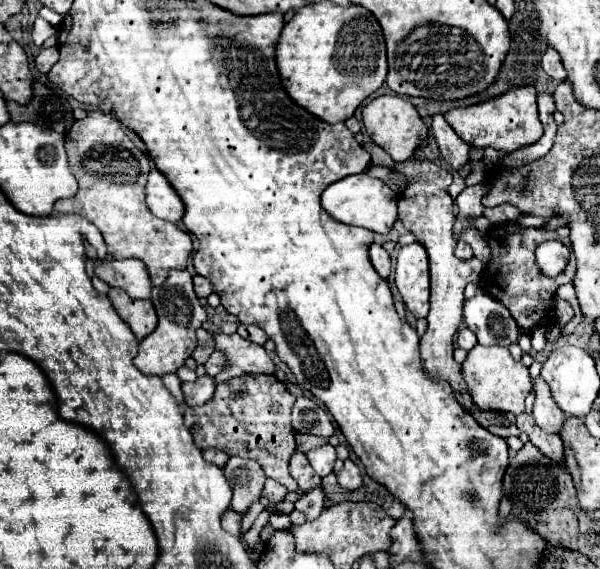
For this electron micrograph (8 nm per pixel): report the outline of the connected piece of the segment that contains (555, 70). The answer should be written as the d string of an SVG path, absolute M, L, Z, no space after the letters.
M547 48L547 52L543 54L541 64L543 64L543 70L545 70L551 78L555 78L555 80L567 80L567 72L565 72L565 68L563 68L563 62L561 62L561 56L559 56L557 50Z

